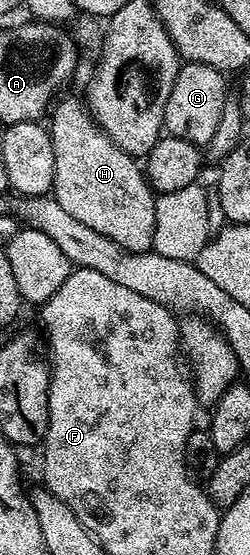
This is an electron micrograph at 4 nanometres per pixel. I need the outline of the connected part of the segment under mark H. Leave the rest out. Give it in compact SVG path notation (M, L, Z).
M59 97L49 111L48 129L52 138L52 152L56 160L54 173L54 188L52 196L72 216L72 220L80 220L80 224L88 224L100 236L111 238L121 250L127 254L145 254L154 245L154 225L156 224L155 191L151 190L149 182L141 165L136 163L135 155L126 154L111 138L99 128L90 114L90 108L81 97Z

